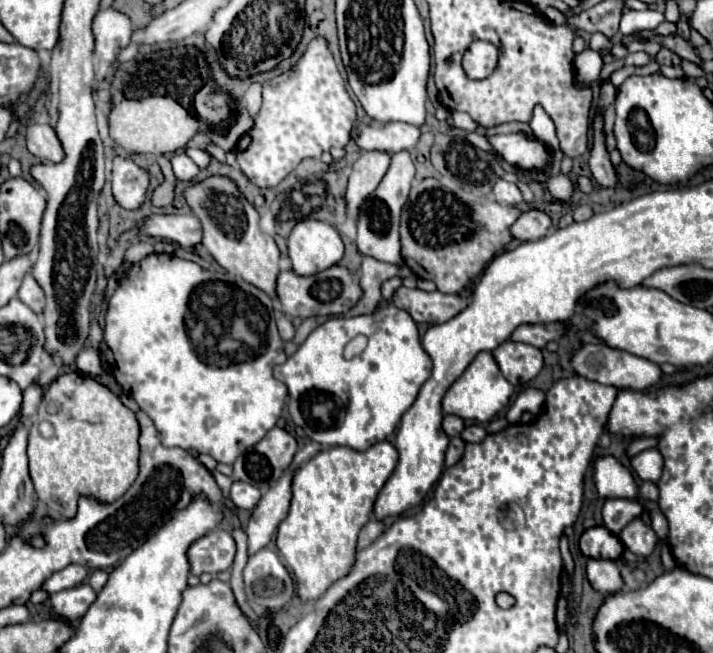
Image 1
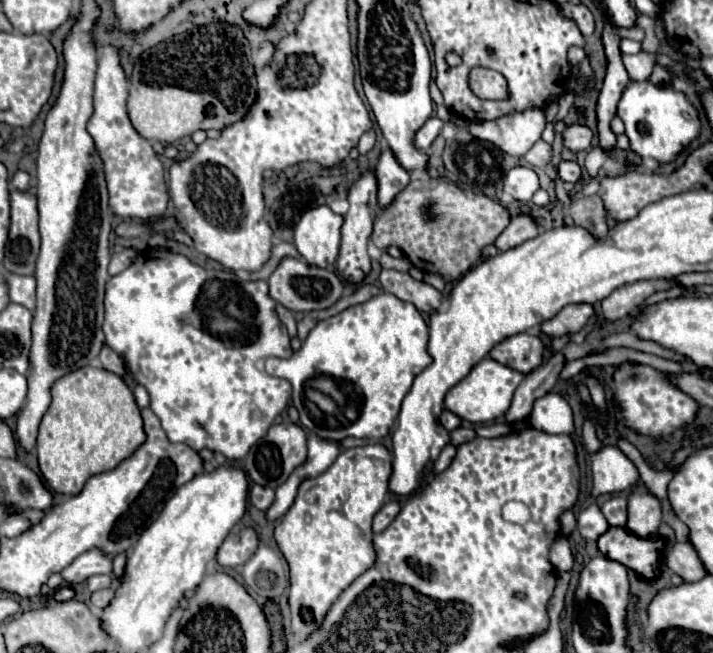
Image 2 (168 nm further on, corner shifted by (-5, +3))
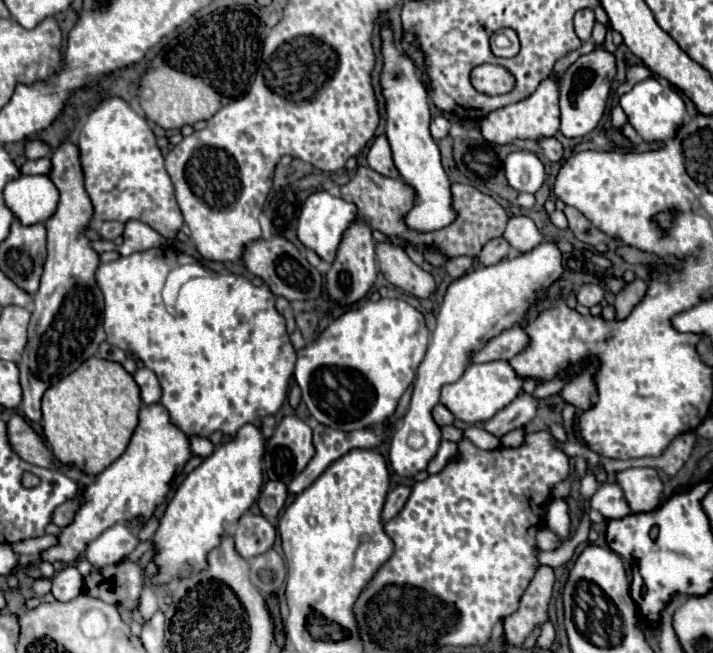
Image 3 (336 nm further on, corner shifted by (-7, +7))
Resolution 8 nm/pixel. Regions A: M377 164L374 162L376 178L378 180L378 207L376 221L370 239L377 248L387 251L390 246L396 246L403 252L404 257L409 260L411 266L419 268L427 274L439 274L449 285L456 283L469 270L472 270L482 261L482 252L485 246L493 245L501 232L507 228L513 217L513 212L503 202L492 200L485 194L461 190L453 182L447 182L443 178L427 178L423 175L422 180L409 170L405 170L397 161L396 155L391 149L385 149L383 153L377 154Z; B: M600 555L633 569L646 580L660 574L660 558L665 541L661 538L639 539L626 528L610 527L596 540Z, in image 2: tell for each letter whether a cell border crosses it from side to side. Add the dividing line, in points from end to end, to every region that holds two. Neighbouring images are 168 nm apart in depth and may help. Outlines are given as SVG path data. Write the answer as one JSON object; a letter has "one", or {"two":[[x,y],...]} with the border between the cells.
{"A":{"two":[[414,175],[394,198],[393,202],[389,206],[380,209]]},"B":"one"}

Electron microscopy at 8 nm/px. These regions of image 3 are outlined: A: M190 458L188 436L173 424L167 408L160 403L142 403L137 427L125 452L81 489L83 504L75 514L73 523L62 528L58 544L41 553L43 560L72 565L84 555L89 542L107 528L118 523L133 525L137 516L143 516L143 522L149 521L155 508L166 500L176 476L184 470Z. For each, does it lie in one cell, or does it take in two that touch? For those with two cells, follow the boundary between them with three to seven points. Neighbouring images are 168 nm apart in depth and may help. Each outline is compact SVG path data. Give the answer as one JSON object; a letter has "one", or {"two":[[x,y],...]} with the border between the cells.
{"A":"one"}

